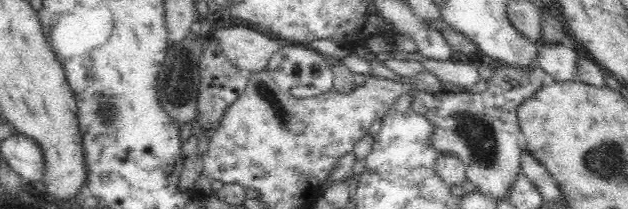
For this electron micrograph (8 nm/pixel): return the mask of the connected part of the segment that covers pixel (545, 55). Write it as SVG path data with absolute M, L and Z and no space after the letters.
M571 42L537 46L537 65L551 75L553 82L579 82L576 79L576 65L579 57Z

